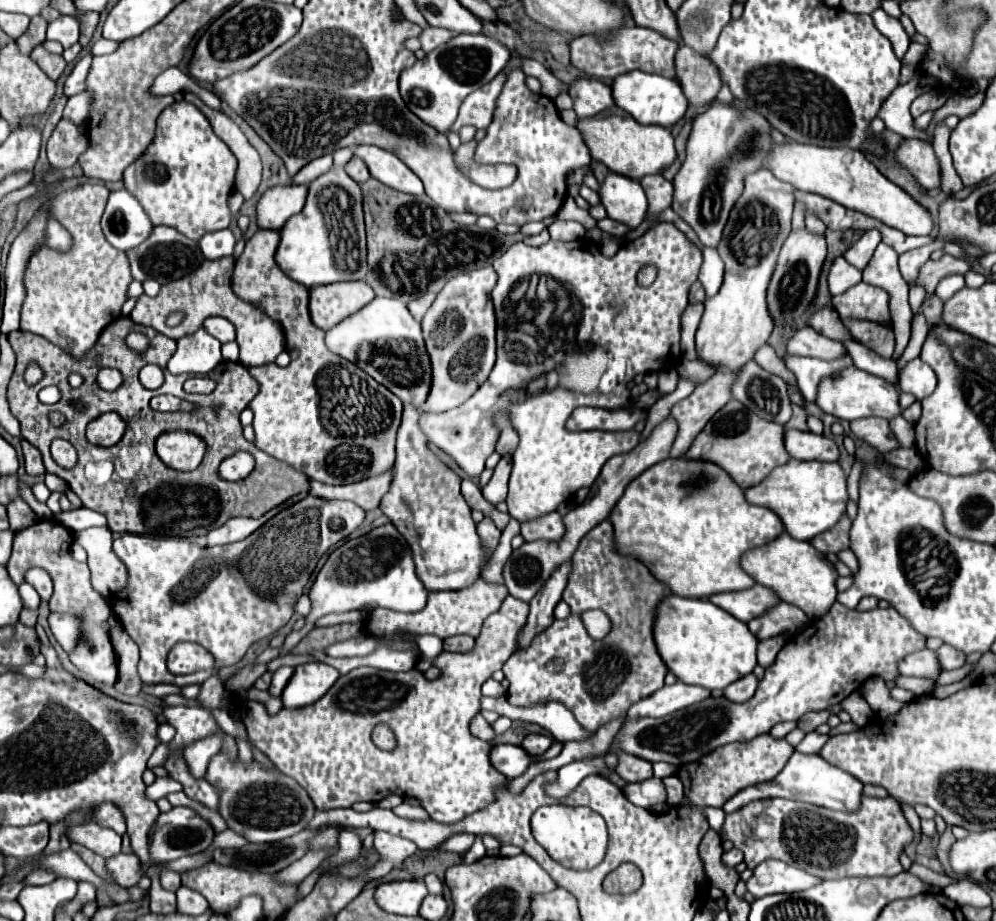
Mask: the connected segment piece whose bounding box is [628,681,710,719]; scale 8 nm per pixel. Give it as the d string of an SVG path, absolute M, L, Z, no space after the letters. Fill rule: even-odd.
M676 681L672 687L664 685L654 695L638 701L630 707L628 717L664 717L678 709L686 709L698 701L704 701L710 697L710 691L704 687L684 685L682 681Z

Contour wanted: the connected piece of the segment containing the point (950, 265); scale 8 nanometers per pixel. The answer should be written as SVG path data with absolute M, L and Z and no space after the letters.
M944 255L944 257L938 259L938 261L928 259L928 261L920 267L918 277L910 283L910 287L920 285L920 287L926 289L926 293L932 293L932 291L936 289L938 281L940 281L944 275L948 275L948 273L966 273L968 267L970 267L970 265L968 265L966 259L954 259L954 257L950 257L950 255Z

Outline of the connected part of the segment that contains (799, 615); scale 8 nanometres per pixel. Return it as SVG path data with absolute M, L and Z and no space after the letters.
M784 601L776 603L766 613L762 613L760 617L756 617L748 623L750 631L758 639L768 639L768 637L774 637L774 635L784 633L784 631L796 634L804 630L806 625L808 625L806 613L790 603L784 603Z

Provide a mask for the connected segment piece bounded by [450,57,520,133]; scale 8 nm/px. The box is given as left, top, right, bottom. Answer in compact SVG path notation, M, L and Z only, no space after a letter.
M512 57L510 63L506 65L506 69L494 77L494 81L490 81L488 85L484 85L482 89L476 89L474 93L470 93L470 97L464 99L462 107L460 107L460 115L456 119L456 123L452 125L450 131L460 131L460 127L464 125L472 125L476 129L486 129L492 121L492 113L494 113L494 105L498 99L498 93L502 91L502 85L506 81L506 71L510 67L520 67L520 59Z

